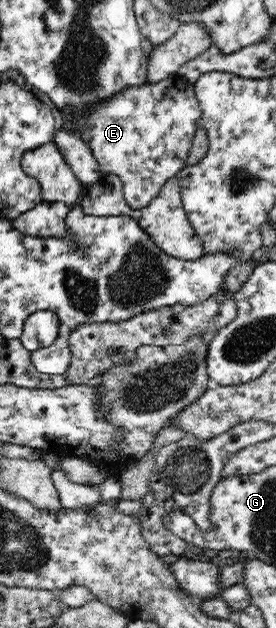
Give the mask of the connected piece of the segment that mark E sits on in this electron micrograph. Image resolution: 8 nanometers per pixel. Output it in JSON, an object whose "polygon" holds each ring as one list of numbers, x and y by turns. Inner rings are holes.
{"polygon":[[179,73,172,74,158,83,146,83,123,89,108,99,74,112,72,106,55,109,57,126,80,136,97,159,101,174,120,177,123,194,131,210,146,209,160,194,163,185,186,167,186,160,196,131,203,127,202,110,195,96,193,83]]}

